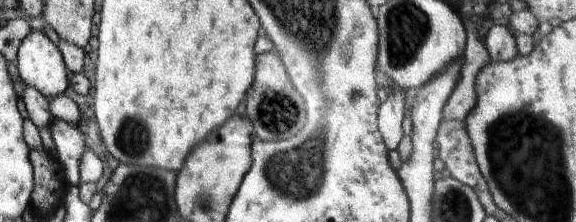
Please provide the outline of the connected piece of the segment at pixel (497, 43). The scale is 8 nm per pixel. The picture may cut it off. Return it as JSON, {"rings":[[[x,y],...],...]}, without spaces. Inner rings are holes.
{"rings":[[[488,24],[483,41],[493,63],[512,61],[518,55],[513,33],[504,26]]]}

